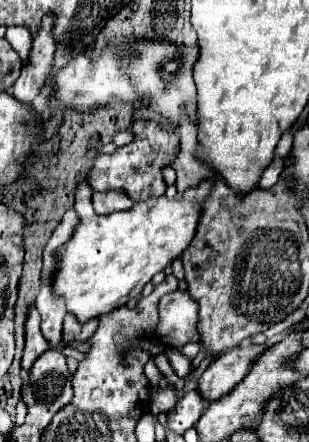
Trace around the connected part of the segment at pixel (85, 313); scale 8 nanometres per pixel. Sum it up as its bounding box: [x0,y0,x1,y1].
[53,178,213,324]

